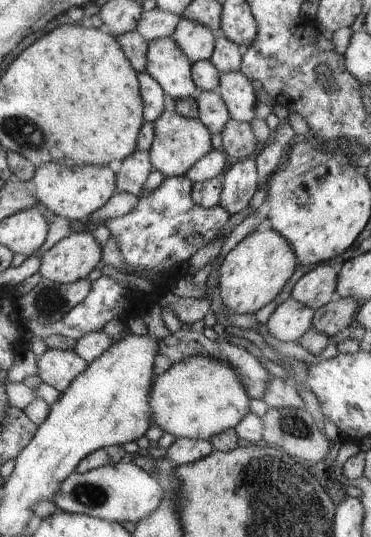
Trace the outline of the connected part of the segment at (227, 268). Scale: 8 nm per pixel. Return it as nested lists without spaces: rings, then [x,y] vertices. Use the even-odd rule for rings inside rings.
[[[256,229],[250,232],[233,248],[220,265],[219,270],[219,294],[227,311],[232,314],[255,314],[269,302],[272,302],[281,292],[293,272],[297,270],[299,263],[295,258],[295,253],[291,250],[289,242],[273,229],[261,230]]]

